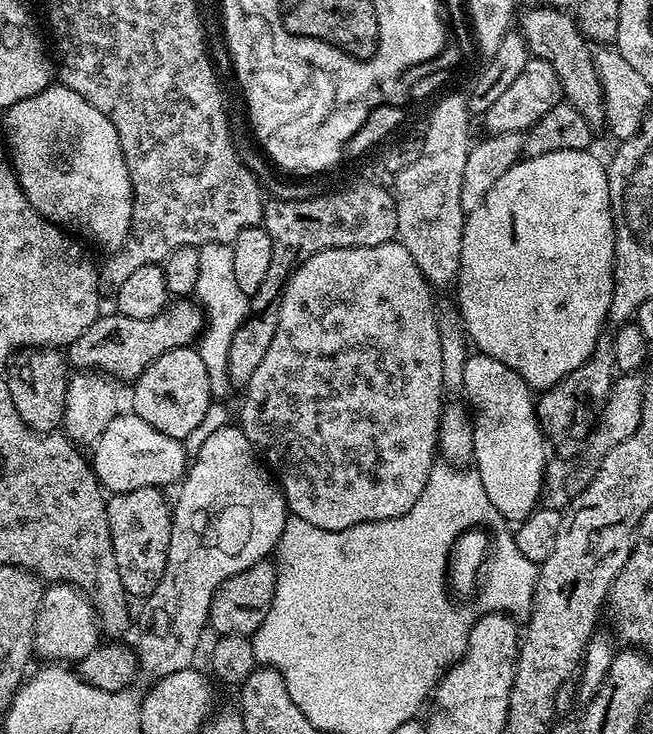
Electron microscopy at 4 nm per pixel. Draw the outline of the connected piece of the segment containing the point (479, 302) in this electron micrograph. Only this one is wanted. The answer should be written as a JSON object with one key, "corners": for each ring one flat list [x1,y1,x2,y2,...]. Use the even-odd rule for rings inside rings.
{"corners":[[558,150,554,154,530,156,516,161,494,186,490,186,490,194,474,210,467,213,462,234,462,250,460,251,460,269,456,275,454,291,456,304,462,327,477,353,484,353,490,358,505,363,516,371,532,390,553,388,566,376,579,373,588,360,596,352,596,345,601,343,604,324,609,323,608,311,614,290,612,267,614,266,614,222,610,206,610,186,608,185,608,169,591,151]]}

